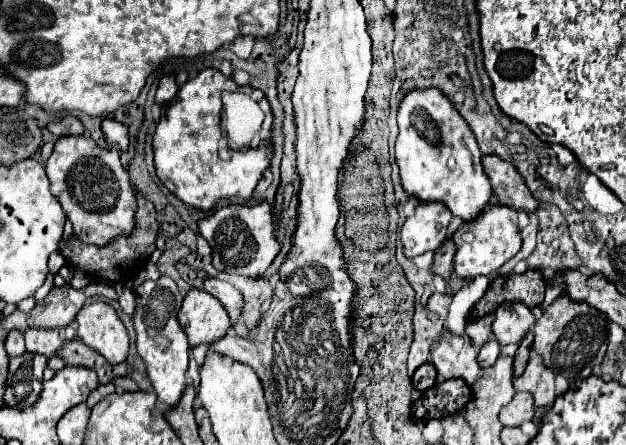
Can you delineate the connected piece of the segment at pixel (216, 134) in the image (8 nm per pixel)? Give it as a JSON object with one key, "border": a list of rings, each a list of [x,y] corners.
{"border":[[[218,69],[201,71],[194,79],[186,81],[186,85],[182,85],[180,91],[174,77],[166,75],[162,77],[160,87],[156,91],[156,103],[164,105],[162,119],[154,131],[156,175],[168,187],[168,191],[174,193],[184,205],[202,211],[212,209],[220,199],[234,199],[234,197],[240,197],[244,201],[250,199],[258,181],[264,177],[264,171],[270,167],[272,159],[243,158],[243,152],[233,153],[230,159],[220,157],[220,151],[226,149],[220,117],[222,93],[226,91],[244,91],[252,95],[252,99],[260,103],[260,109],[268,119],[270,105],[264,93],[252,87],[240,87],[232,83]]]}

